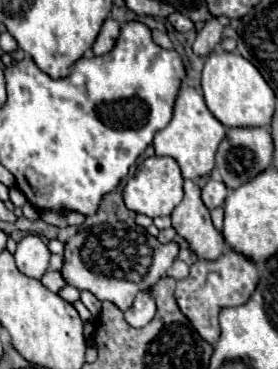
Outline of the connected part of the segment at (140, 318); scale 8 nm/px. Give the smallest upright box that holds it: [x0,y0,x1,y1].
[124,289,156,327]

